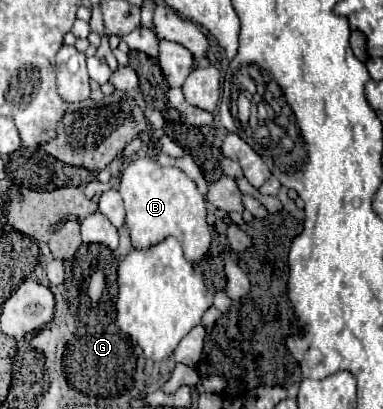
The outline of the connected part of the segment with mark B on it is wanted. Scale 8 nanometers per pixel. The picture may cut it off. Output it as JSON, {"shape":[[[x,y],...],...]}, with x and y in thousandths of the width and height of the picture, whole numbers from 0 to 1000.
{"shape":[[[358,381],[316,416],[311,469],[326,489],[326,548],[337,557],[347,606],[389,606],[436,577],[452,577],[473,592],[493,641],[514,641],[540,621],[551,572],[535,538],[535,484],[478,416],[431,411],[399,386]]]}

